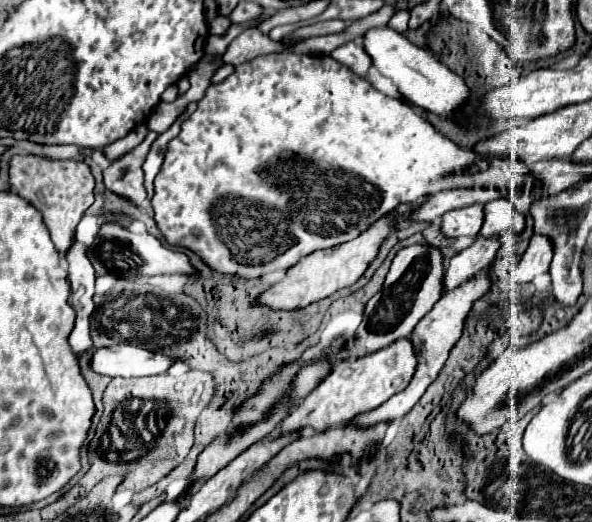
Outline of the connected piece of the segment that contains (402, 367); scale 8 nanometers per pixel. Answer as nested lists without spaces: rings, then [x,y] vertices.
[[[403,337],[395,343],[391,343],[385,349],[379,349],[375,353],[341,361],[333,373],[329,373],[321,385],[309,393],[309,397],[303,399],[301,405],[293,409],[283,421],[283,433],[287,431],[299,431],[305,427],[313,427],[315,431],[327,431],[331,427],[343,425],[345,421],[353,419],[353,415],[375,409],[377,405],[385,403],[393,393],[403,391],[409,381],[415,375],[417,369],[417,351],[411,341],[411,337]]]

